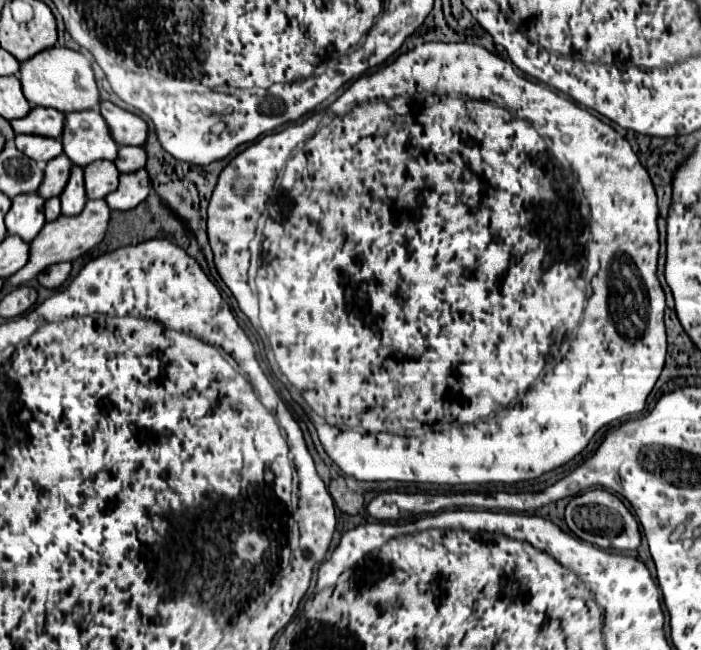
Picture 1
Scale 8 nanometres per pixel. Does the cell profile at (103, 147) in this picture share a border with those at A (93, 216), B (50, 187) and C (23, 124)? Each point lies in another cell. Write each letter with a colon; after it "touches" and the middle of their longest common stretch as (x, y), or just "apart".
A: apart
B: touches (68, 157)
C: touches (63, 126)

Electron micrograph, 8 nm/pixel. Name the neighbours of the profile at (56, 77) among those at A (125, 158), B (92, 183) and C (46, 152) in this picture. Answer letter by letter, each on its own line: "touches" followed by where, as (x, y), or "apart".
A: apart
B: apart
C: apart

